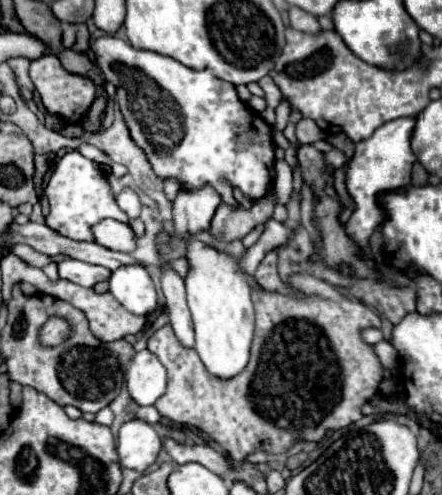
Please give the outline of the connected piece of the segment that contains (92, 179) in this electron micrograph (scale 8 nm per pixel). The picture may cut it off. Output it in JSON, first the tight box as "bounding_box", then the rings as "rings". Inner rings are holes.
{"bounding_box":[44,150,130,242],"rings":[[[70,150],[62,158],[54,160],[52,174],[44,188],[44,194],[50,202],[50,214],[46,216],[46,226],[66,238],[94,242],[92,226],[96,226],[96,222],[102,222],[104,218],[114,218],[129,224],[130,219],[116,204],[110,182],[102,172],[102,168],[96,162],[84,158],[76,150]]]}

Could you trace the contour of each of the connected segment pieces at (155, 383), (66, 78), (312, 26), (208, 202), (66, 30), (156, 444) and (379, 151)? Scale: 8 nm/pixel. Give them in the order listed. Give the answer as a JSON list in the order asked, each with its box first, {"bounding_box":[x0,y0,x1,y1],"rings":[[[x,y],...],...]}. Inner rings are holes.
[{"bounding_box":[126,352,166,406],"rings":[[[152,352],[134,354],[126,372],[126,388],[140,406],[152,406],[166,392],[166,370]]]},{"bounding_box":[30,54,98,124],"rings":[[[46,54],[38,60],[34,60],[30,66],[30,78],[32,78],[36,90],[40,92],[40,98],[44,102],[44,106],[48,108],[48,112],[62,116],[70,124],[80,122],[84,118],[86,110],[90,108],[92,100],[98,96],[98,88],[92,84],[92,80],[66,72],[54,54]]]},{"bounding_box":[288,6,322,34],"rings":[[[290,6],[288,10],[288,16],[290,16],[290,26],[300,30],[300,32],[308,32],[308,34],[318,34],[322,28],[318,24],[318,18],[296,8],[296,6]]]},{"bounding_box":[174,184,220,238],"rings":[[[208,184],[196,190],[180,190],[174,200],[176,232],[186,238],[210,228],[210,220],[220,202],[220,194]]]},{"bounding_box":[62,23,76,48],"rings":[[[62,23],[62,44],[65,48],[70,48],[76,41],[76,29],[73,24]]]},{"bounding_box":[118,420,162,472],"rings":[[[130,420],[122,424],[118,434],[118,456],[124,468],[144,472],[156,462],[162,448],[162,438],[152,424],[144,420]]]},{"bounding_box":[346,118,416,250],"rings":[[[396,118],[392,122],[386,122],[368,140],[356,144],[356,152],[346,168],[346,190],[354,200],[354,212],[346,222],[346,230],[348,234],[352,234],[352,238],[356,238],[356,242],[360,242],[360,246],[364,246],[364,250],[370,250],[368,238],[384,220],[380,208],[380,194],[394,192],[410,184],[410,170],[416,162],[416,156],[410,148],[412,128],[414,118]]]}]

